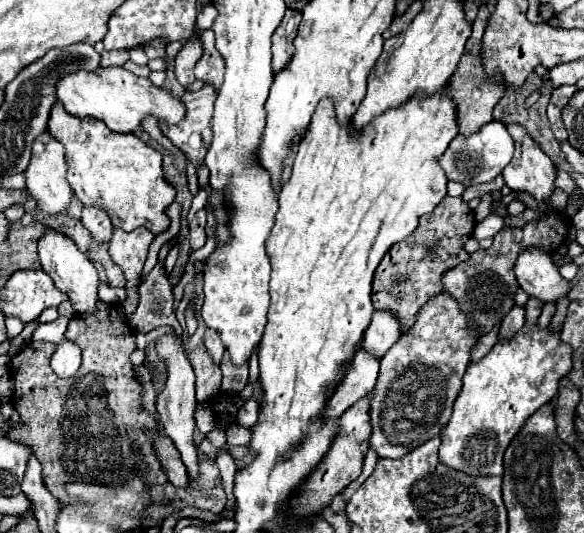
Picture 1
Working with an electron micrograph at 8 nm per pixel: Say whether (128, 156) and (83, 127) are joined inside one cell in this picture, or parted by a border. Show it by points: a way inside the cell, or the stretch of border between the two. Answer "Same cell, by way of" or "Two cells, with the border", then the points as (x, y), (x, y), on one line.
Same cell, by way of (97, 135)

